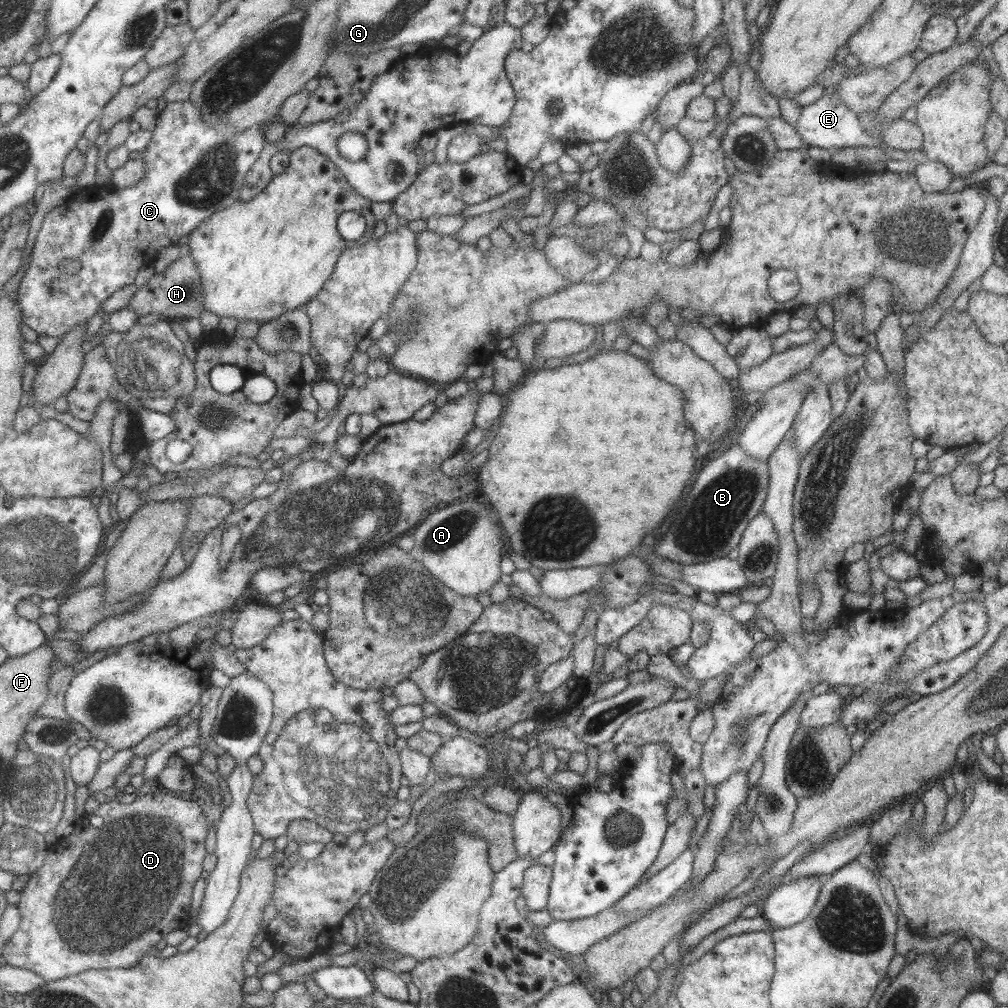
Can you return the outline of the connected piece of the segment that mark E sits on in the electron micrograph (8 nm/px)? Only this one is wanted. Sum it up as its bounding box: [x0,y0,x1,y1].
[795,94,885,150]

